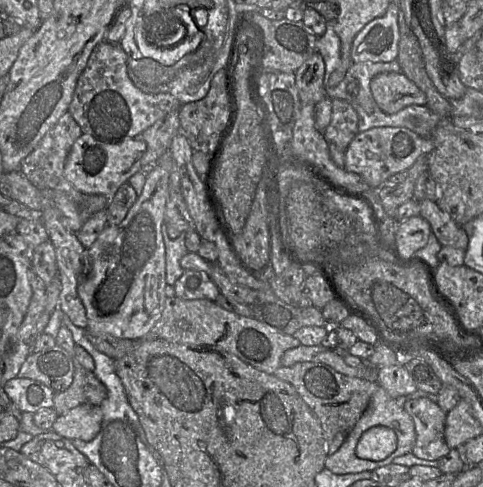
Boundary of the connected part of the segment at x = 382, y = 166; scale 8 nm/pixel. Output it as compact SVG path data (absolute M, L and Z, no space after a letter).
M375 127L358 132L344 151L344 166L348 172L359 175L371 188L377 190L392 175L407 171L421 155L429 155L434 147L431 137L423 138L403 127Z

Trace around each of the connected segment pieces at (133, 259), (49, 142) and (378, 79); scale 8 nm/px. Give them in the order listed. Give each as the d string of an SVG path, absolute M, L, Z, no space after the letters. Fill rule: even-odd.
M153 165L149 169L142 169L142 170L146 171L145 185L143 187L142 193L137 197L137 200L129 209L125 218L117 225L106 225L106 227L100 233L98 238L85 251L87 255L87 278L85 278L85 280L80 282L78 286L78 295L86 310L86 318L88 322L86 331L87 333L93 336L111 335L116 338L140 340L150 332L155 323L160 319L161 314L164 310L165 300L167 297L165 294L165 287L167 283L166 283L166 265L165 265L165 245L161 233L161 226L164 223L164 214L168 199L168 185L169 185L170 171L159 165Z
M66 111L59 119L58 121L46 132L46 134L43 136L43 138L39 141L39 143L37 144L37 146L34 148L34 150L28 155L26 156L23 161L21 162L19 171L38 189L53 189L53 190L57 190L60 192L65 193L73 202L75 203L80 203L81 200L86 196L86 195L92 195L92 194L85 194L82 193L80 191L78 191L64 176L64 167L65 167L65 163L66 163L66 159L67 156L69 154L69 151L72 147L72 145L74 144L74 142L82 135L82 130L80 128L80 126L78 125L78 123L74 120L74 118L72 117L72 115Z
M402 72L377 74L370 82L370 90L386 114L395 114L410 105L426 105L425 94Z

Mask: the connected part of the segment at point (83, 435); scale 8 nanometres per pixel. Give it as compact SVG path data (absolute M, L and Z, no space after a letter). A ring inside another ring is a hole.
M82 404L58 416L52 431L69 440L93 440L101 429L103 413L98 405Z

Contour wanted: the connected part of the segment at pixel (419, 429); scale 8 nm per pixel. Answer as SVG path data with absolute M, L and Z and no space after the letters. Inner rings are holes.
M428 398L408 400L403 405L414 423L416 434L412 454L419 459L438 461L450 448L444 440L447 413Z

